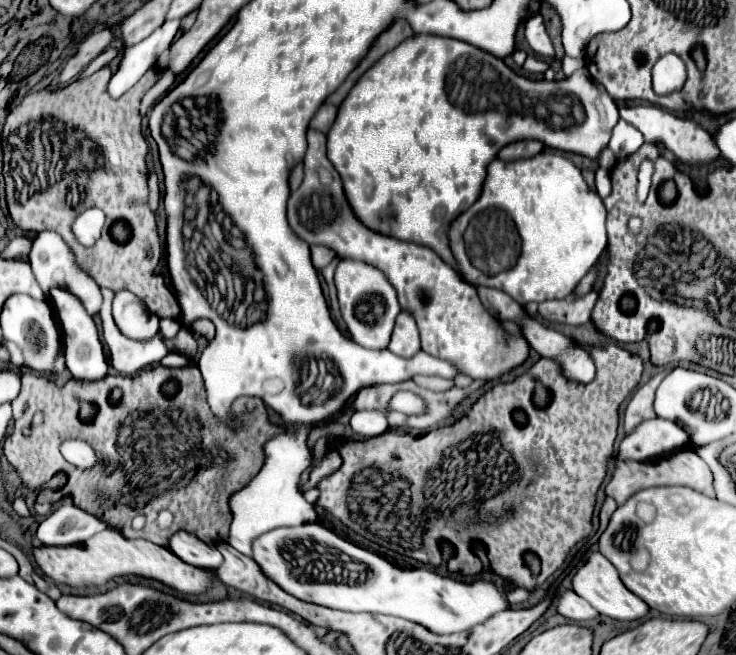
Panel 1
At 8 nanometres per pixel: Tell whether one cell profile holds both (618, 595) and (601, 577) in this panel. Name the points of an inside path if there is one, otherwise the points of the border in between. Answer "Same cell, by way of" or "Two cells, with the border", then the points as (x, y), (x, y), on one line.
Same cell, by way of (611, 586)

